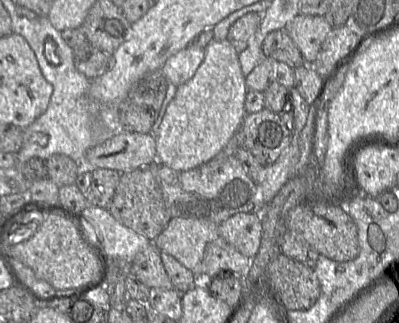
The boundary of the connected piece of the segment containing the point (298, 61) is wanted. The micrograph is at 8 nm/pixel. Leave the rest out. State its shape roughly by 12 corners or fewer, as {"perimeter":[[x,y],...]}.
{"perimeter":[[284,29],[270,32],[261,47],[264,59],[293,69],[304,64]]}

